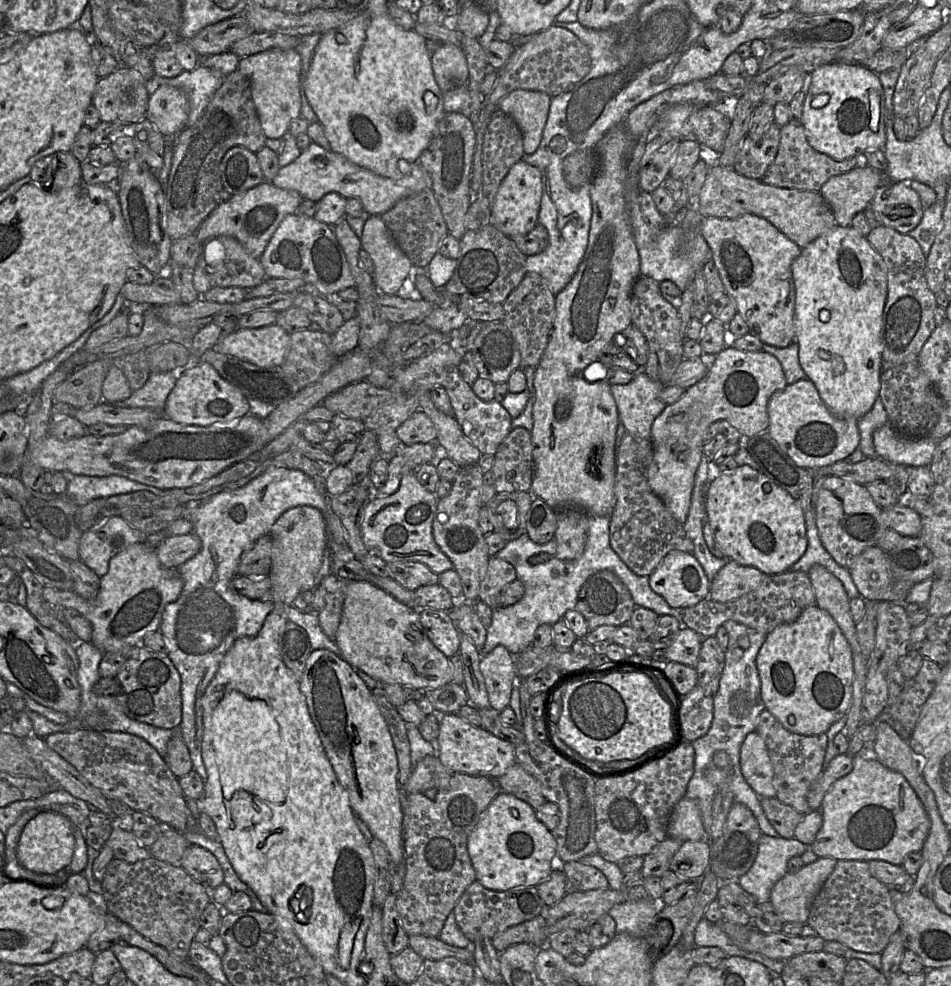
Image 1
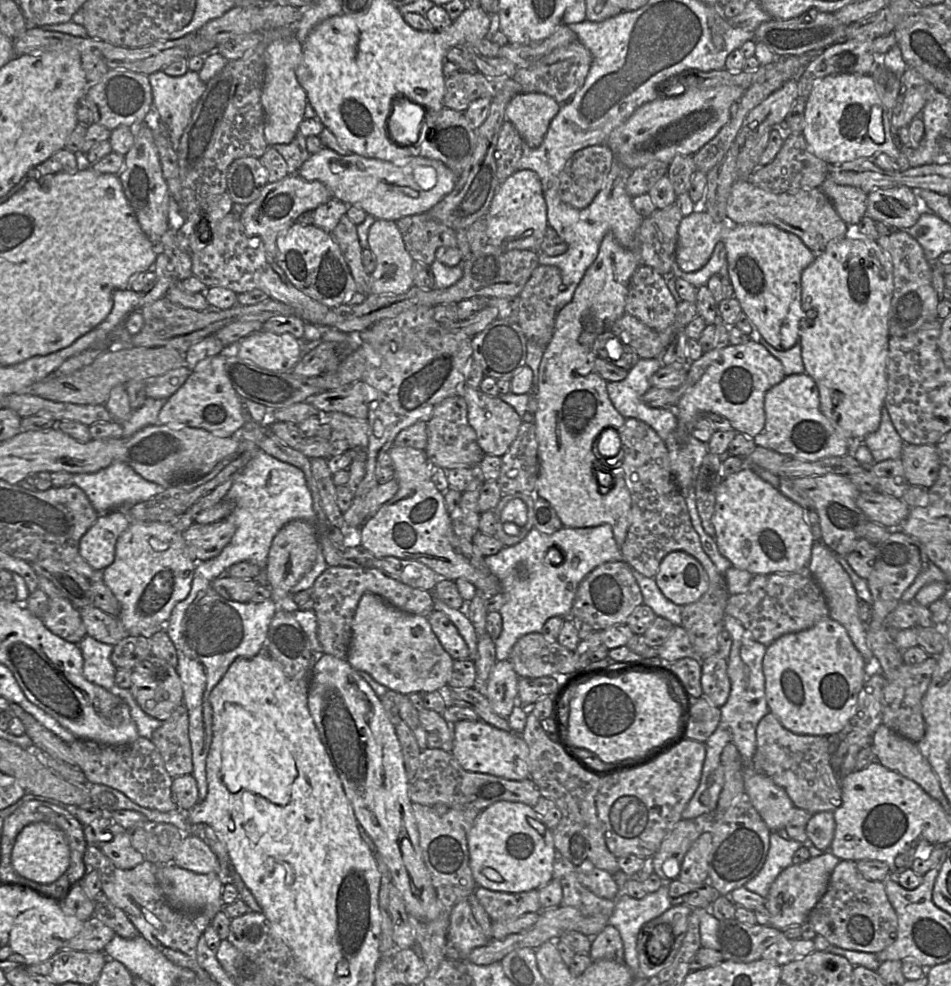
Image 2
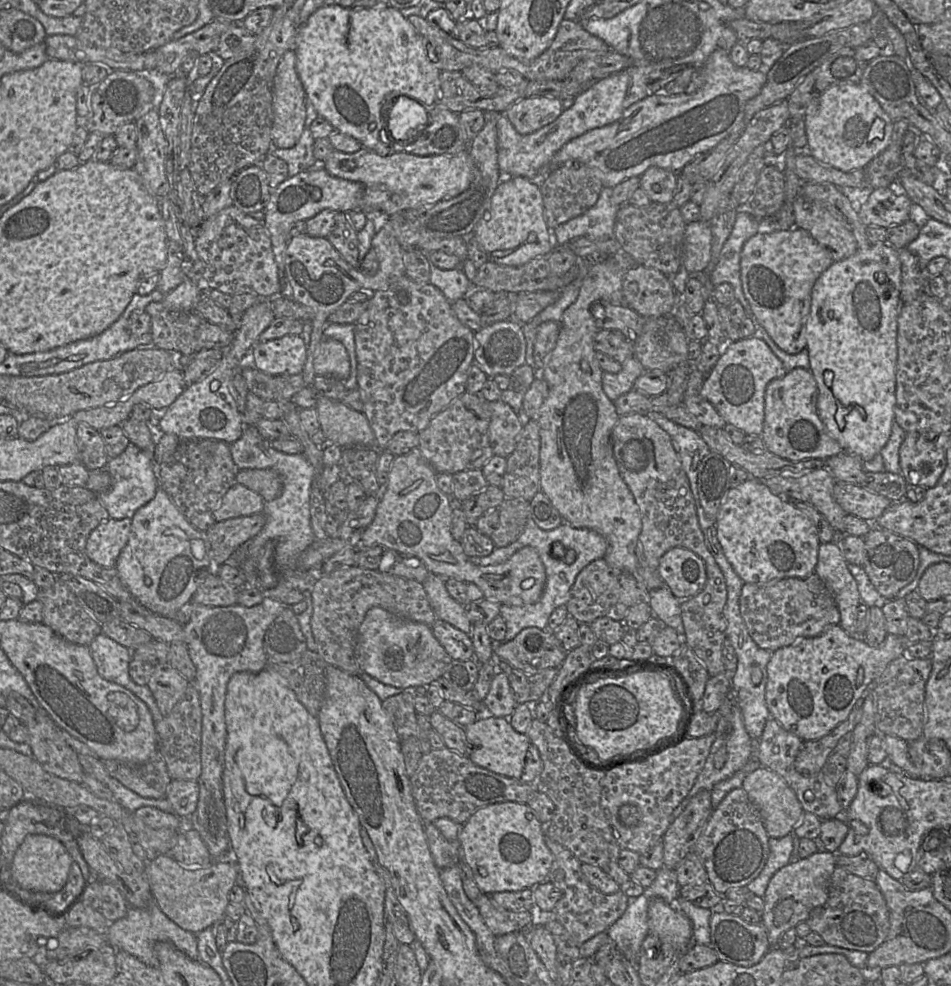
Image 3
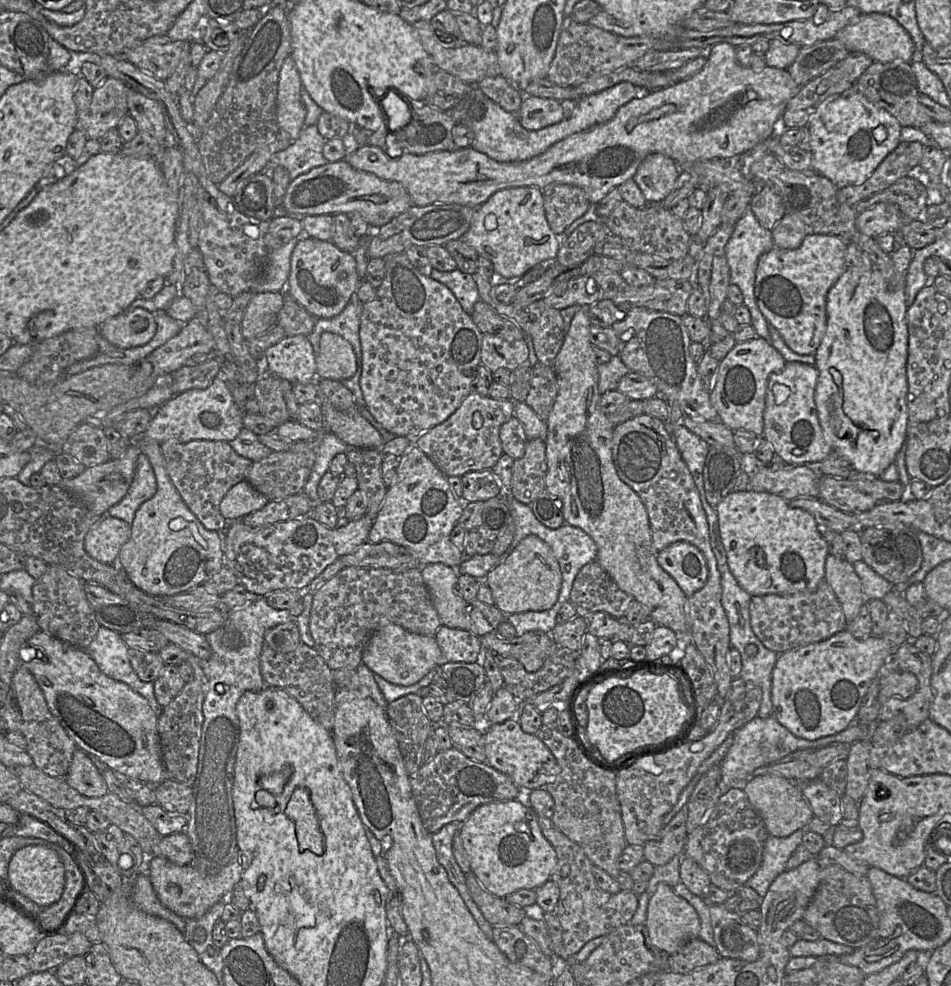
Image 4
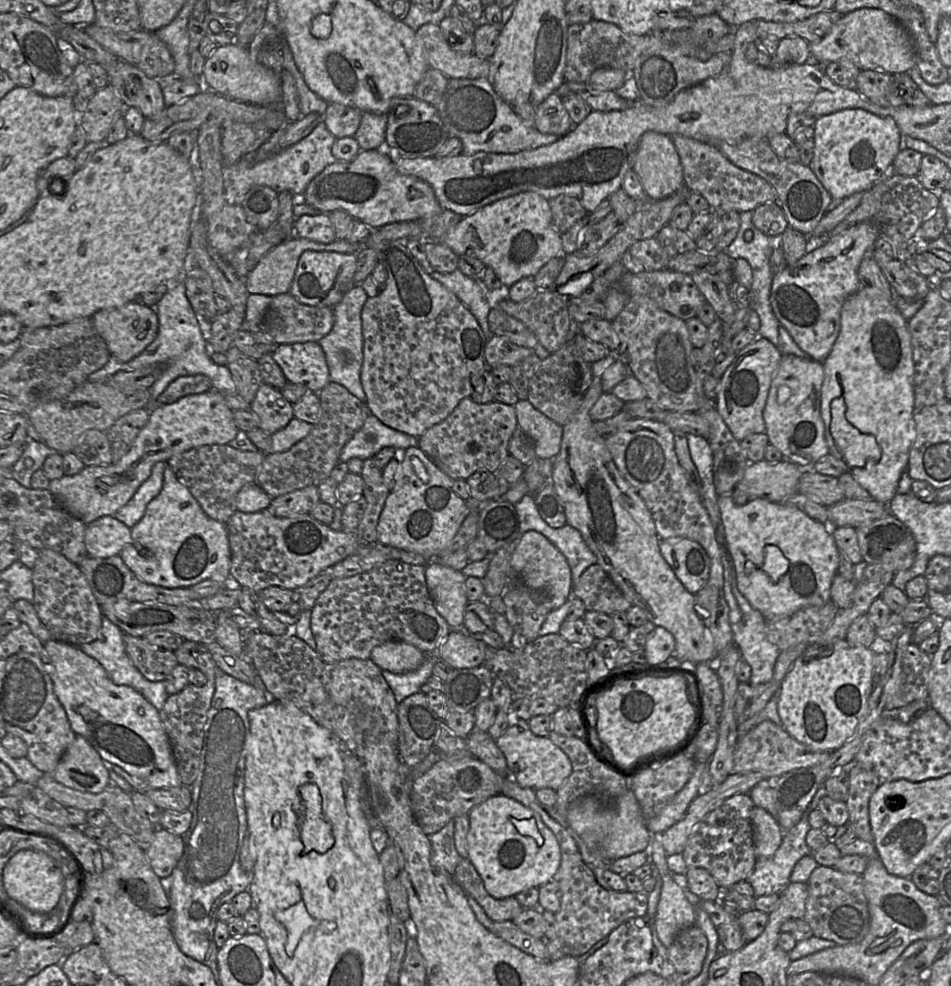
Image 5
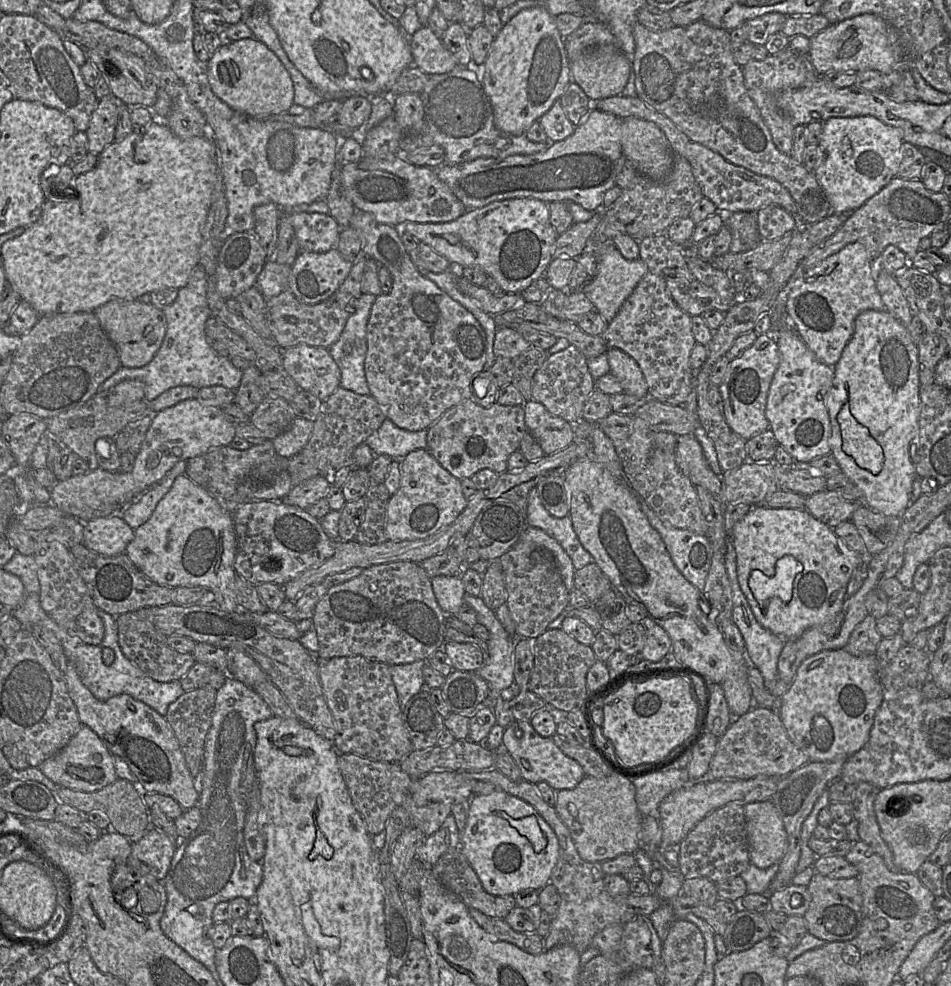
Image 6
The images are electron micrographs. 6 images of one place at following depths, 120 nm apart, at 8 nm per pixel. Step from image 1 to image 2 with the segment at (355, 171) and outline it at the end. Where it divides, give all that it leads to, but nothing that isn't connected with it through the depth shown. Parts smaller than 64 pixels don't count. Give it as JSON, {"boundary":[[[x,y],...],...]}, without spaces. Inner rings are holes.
{"boundary":[[[326,147],[312,154],[297,174],[307,181],[320,181],[329,189],[333,198],[347,205],[358,206],[367,215],[392,221],[428,212],[453,190],[458,178],[441,161],[416,153],[405,160],[389,162],[358,154],[340,155]]]}

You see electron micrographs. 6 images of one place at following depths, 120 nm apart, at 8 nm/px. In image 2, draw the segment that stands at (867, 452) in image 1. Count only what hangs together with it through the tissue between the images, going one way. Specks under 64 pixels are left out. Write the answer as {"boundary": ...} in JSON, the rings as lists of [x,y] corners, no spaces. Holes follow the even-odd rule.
{"boundary":[[[885,406],[881,411],[878,429],[866,435],[861,441],[869,448],[875,463],[901,459],[904,442],[897,433]]]}

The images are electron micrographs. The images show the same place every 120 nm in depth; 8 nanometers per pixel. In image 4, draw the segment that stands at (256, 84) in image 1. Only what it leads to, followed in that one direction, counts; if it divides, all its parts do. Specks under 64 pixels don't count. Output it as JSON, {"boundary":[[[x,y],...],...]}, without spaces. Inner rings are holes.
{"boundary":[[[292,55],[280,70],[277,94],[277,122],[279,131],[286,132],[292,140],[299,138],[307,114],[301,97],[302,82]]]}

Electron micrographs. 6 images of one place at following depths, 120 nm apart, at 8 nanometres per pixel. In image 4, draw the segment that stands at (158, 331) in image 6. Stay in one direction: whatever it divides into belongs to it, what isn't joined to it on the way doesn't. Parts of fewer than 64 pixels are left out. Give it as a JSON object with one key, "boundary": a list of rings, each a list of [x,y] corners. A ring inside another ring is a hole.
{"boundary":[[[135,308],[109,318],[98,328],[109,343],[129,349],[147,344],[154,337],[157,324],[152,312]]]}

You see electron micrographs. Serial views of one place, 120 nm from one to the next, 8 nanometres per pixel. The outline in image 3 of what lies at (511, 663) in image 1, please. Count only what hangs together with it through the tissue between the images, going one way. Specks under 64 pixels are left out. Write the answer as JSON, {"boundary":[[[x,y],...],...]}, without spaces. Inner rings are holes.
{"boundary":[[[497,670],[483,703],[487,714],[507,719],[511,716],[517,702],[504,672]]]}

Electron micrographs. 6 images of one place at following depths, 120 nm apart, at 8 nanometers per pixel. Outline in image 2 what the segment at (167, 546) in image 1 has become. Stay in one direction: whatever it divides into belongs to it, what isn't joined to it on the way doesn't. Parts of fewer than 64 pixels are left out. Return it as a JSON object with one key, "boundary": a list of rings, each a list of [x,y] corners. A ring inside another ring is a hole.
{"boundary":[[[226,519],[211,524],[193,523],[182,532],[189,558],[198,563],[216,557],[231,541],[235,530],[235,525]]]}

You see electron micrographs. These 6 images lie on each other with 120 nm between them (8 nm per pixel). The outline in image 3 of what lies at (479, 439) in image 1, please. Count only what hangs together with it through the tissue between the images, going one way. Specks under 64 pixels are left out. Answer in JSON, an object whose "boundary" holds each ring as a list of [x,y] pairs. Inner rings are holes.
{"boundary":[[[501,400],[488,402],[488,436],[495,456],[508,458],[515,450],[523,425],[518,414]]]}

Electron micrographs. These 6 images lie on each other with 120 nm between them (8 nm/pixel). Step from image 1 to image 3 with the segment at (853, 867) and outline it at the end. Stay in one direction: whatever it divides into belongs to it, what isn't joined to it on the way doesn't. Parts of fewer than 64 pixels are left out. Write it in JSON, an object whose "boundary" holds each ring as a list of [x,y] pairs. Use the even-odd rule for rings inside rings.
{"boundary":[[[837,865],[830,878],[826,902],[813,909],[805,922],[811,931],[823,938],[825,944],[868,954],[886,940],[890,927],[886,901],[875,881],[856,876]]]}

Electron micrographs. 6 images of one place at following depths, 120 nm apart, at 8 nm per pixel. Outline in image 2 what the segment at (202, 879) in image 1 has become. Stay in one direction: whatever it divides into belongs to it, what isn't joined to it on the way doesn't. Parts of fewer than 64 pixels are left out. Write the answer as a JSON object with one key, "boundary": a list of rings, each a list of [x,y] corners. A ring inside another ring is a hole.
{"boundary":[[[195,834],[184,835],[173,864],[197,874],[220,873],[220,864],[209,845]]]}

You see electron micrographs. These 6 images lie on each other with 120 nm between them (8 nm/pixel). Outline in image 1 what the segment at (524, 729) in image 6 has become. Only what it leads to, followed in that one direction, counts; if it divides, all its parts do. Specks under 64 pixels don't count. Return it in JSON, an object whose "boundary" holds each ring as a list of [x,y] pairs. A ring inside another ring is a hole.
{"boundary":[[[456,713],[444,714],[439,722],[439,734],[434,745],[435,755],[453,772],[498,779],[516,762],[515,746],[482,727],[475,727]]]}

